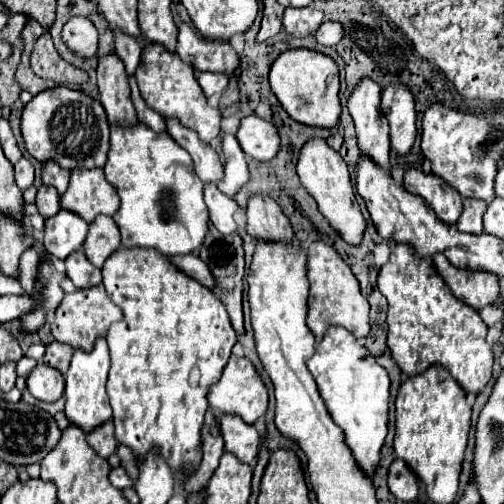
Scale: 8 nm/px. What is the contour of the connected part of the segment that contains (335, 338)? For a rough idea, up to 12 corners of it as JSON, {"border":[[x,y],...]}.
{"border":[[341,326],[307,360],[367,476],[387,436],[389,376]]}

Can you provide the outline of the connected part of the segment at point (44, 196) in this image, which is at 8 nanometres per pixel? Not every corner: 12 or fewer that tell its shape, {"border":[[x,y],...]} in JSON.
{"border":[[53,186],[37,190],[35,204],[43,218],[61,210],[59,192]]}

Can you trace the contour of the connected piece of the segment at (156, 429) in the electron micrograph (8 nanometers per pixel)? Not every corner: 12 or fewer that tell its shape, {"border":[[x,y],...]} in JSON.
{"border":[[147,248],[113,252],[115,436],[177,488],[237,334]]}

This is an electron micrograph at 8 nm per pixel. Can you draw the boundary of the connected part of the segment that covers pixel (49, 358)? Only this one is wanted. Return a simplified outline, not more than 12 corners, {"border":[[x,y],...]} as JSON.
{"border":[[63,342],[47,344],[43,362],[67,374],[73,352]]}

